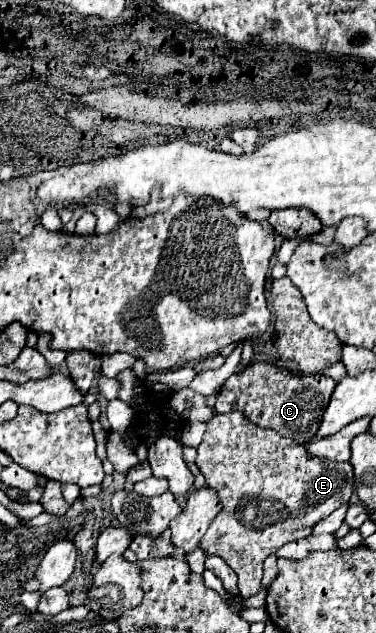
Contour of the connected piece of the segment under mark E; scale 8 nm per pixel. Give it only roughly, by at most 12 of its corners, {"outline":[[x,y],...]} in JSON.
{"outline":[[212,416],[196,466],[222,500],[200,548],[238,574],[350,502],[348,462]]}

